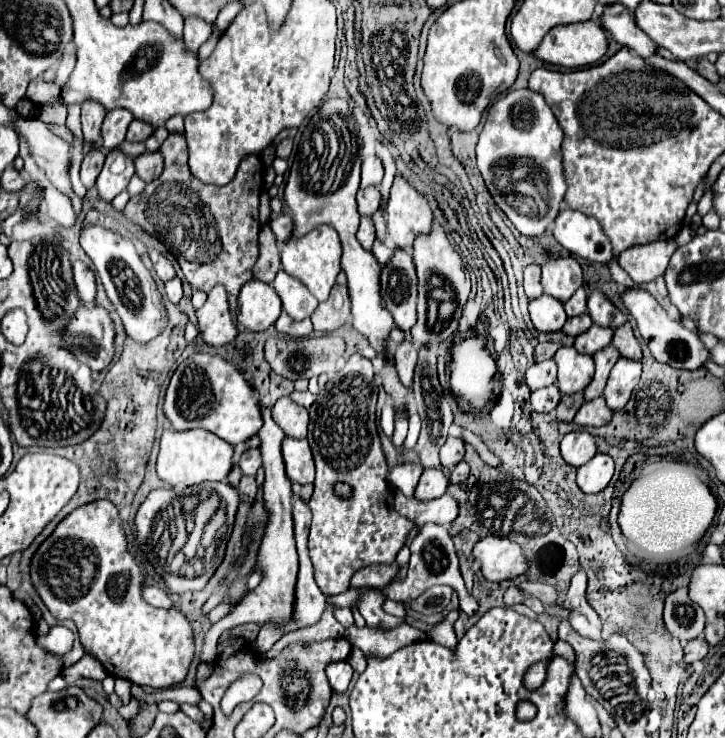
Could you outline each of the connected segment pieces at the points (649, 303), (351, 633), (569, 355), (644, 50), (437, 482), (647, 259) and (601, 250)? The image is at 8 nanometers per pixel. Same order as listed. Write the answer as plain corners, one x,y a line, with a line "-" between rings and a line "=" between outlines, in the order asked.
633,286
633,288
625,288
621,292
621,300
625,304
625,308
629,310
629,314
635,318
637,328
643,336
643,340
647,342
651,354
655,356
655,360
675,366
675,368
687,368
687,370
695,370
699,368
707,358
709,352
705,350
705,346
701,344
699,336
691,330
687,330
681,322
675,322
669,318
669,314
659,306
659,302
643,288
=
405,624
389,632
381,630
369,630
369,628
357,628
355,625
348,628
345,637
354,647
361,648
365,656
387,657
397,652
403,646
409,646
413,642
425,640
425,632
=
561,346
553,360
559,366
559,374
557,374
557,388
561,390
561,394
575,394
575,392
583,392
585,386
591,382
595,366
593,366
593,358
591,356
583,356
579,354
573,346
=
613,2
611,6
605,6
599,22
619,44
631,48
641,58
649,58
651,54
655,54
655,42
651,42
651,38
647,38
647,34
643,34
643,30
635,26
631,12
623,4
=
427,468
415,488
415,498
419,500
433,500
433,498
439,498
445,494
447,490
447,478
443,476
441,470
437,468
=
675,240
651,242
651,244
633,246
633,248
623,250
617,260
635,284
643,284
643,282
655,280
657,276
665,272
669,258
675,250
677,250
=
561,210
553,222
555,240
569,252
589,262
609,262
613,258
611,244
601,232
599,222
577,210

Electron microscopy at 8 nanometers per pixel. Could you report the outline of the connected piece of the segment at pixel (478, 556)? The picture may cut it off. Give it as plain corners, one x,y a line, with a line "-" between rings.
487,536
473,548
475,560
481,564
481,572
489,582
511,580
527,570
527,560
521,548
507,538

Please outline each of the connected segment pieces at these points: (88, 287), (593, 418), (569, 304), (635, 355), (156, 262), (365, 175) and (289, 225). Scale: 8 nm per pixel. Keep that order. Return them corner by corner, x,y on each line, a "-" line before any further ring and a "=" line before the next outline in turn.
73,262
73,280
83,304
95,300
95,276
83,262
=
595,398
591,402
585,402
579,412
575,414
573,422
577,426
605,426
609,420
611,420
613,412
607,408
605,400
603,398
=
579,288
579,290
565,302
565,312
567,312
569,318
587,312
587,294
585,294
583,288
=
625,322
623,326
619,326
613,334
613,342
611,342
619,354
623,358
631,358
631,360
641,360
641,346
633,334
633,328
629,322
=
153,250
153,252
149,252
149,258
151,258
153,266
155,266
157,276
159,276
163,282
175,278
175,268
171,266
171,262
169,262
165,256
161,256
157,250
=
369,156
363,160
361,166
361,188
379,186
383,180
383,164
377,156
=
281,214
277,220
271,220
269,226
271,226
271,230
279,242
285,242
293,230
293,222
291,222
289,214

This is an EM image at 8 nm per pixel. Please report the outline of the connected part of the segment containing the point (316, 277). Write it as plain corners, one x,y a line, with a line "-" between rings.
319,226
309,234
305,234
303,238
289,238
281,248
283,270
299,278
319,302
323,302
329,296
329,290
333,288
337,274
341,272
339,258
341,258
341,242
331,226

